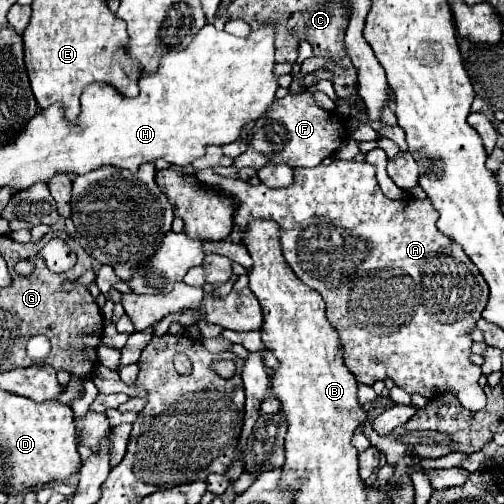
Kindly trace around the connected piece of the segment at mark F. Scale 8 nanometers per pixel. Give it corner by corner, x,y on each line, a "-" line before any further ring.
306,90
302,94
288,94
282,100
276,100
270,110
256,120
252,128
252,140
248,150
234,160
236,168
262,168
266,164
288,164
292,168
298,166
318,166
326,156
332,156
342,144
342,126
332,118
330,112
316,106
312,92

